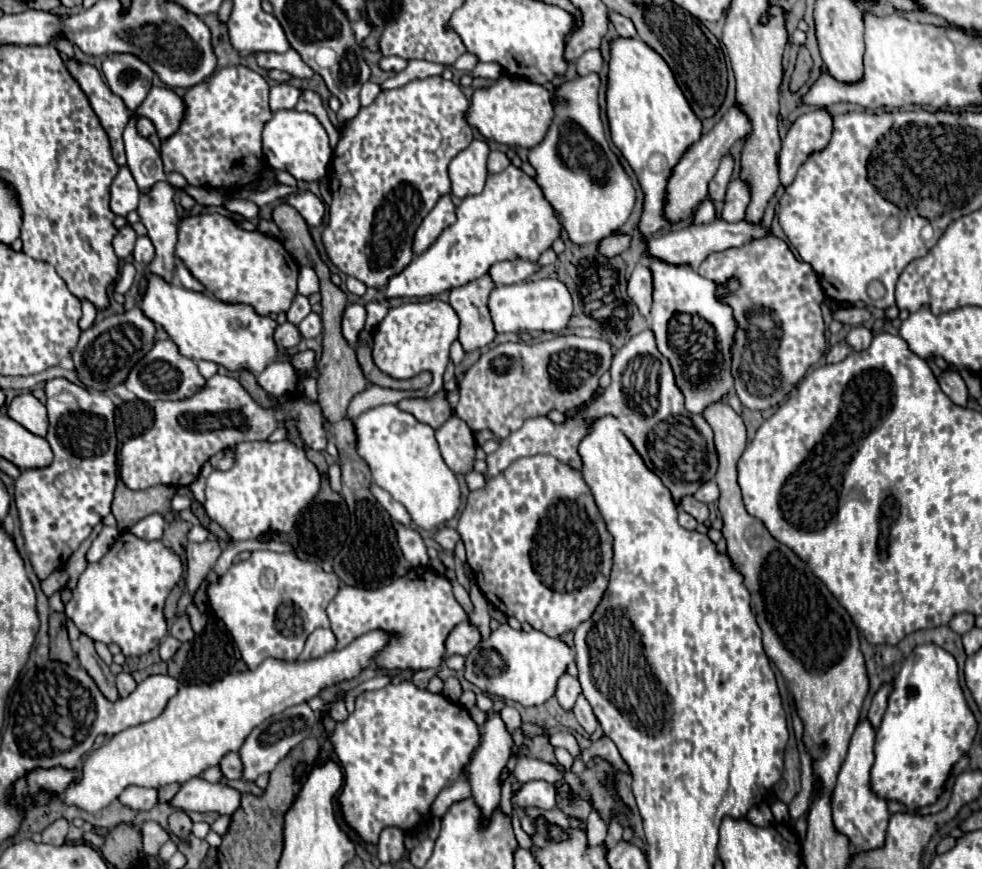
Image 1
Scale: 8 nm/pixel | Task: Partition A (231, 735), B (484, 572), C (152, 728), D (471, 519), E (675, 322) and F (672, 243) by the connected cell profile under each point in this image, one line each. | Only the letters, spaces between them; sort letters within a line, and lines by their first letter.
A C
B D
E
F

